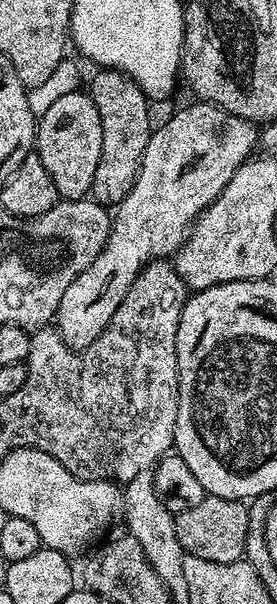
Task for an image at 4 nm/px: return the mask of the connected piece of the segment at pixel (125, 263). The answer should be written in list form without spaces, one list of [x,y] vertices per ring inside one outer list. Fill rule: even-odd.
[[[194,100],[191,103],[191,106],[176,111],[163,126],[153,127],[136,180],[128,196],[124,196],[122,203],[113,211],[110,235],[104,248],[95,255],[92,264],[84,268],[84,272],[80,272],[68,288],[64,288],[64,296],[60,296],[56,329],[64,344],[74,350],[88,348],[88,344],[101,336],[112,316],[116,316],[124,296],[128,296],[128,288],[132,288],[142,267],[155,260],[169,259],[182,247],[198,215],[208,208],[208,204],[212,204],[212,200],[216,200],[216,196],[220,196],[224,184],[236,176],[236,168],[244,165],[247,158],[255,153],[259,130],[255,123],[232,116],[232,112],[213,106],[211,102]]]

